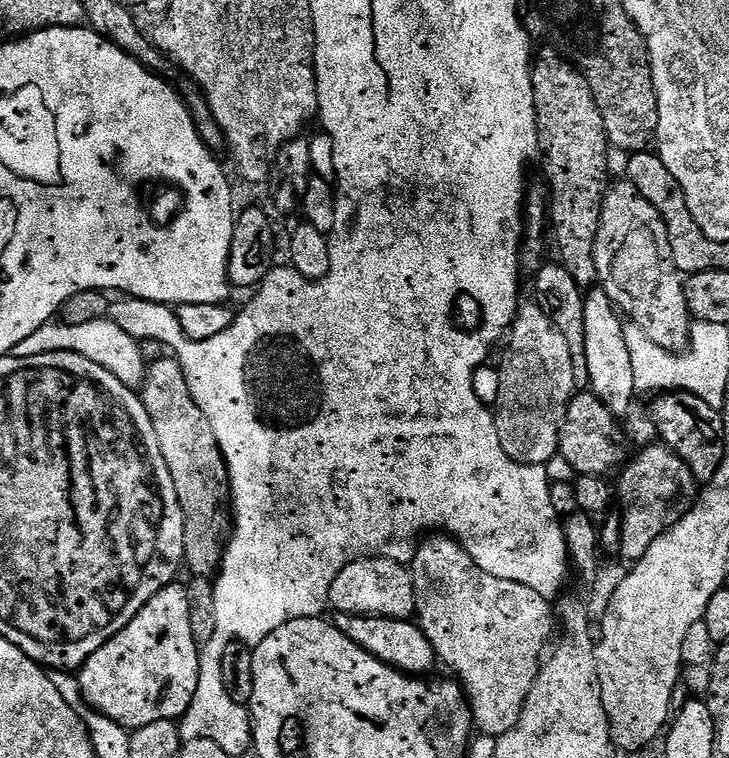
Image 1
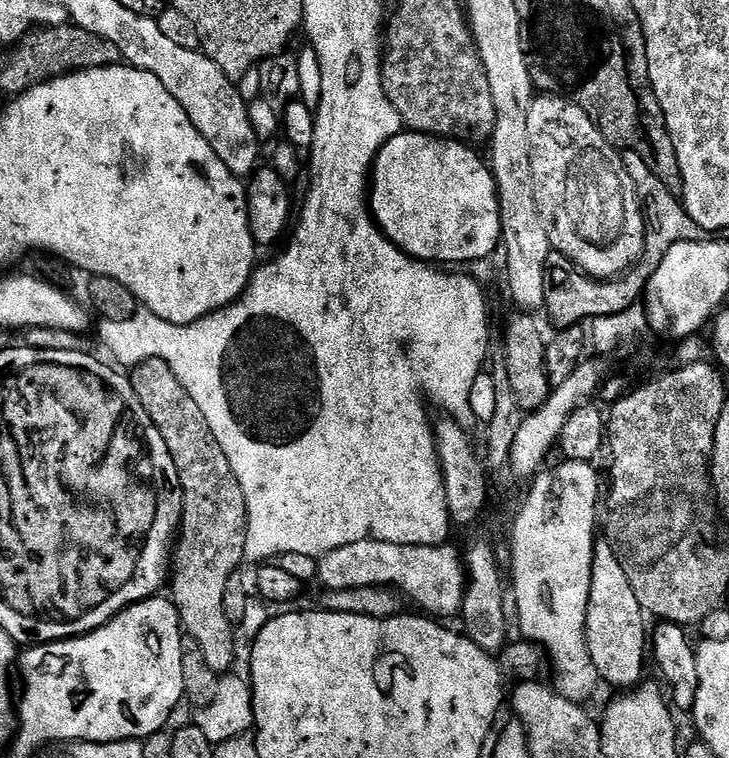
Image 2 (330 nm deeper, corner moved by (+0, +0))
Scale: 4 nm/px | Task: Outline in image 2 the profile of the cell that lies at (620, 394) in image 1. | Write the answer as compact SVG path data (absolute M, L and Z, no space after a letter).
M606 538L597 539L586 614L586 642L605 685L620 688L616 690L631 690L645 679L644 651L647 653L650 648L650 632L644 629L644 620L646 614L638 598L634 598L630 578L626 578L626 570L622 570L622 562L616 557L612 544Z

